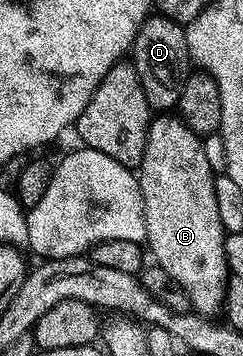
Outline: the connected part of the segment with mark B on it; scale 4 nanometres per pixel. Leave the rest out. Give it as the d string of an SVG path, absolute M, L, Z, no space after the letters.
M159 114L147 127L145 154L137 169L141 198L145 206L146 247L155 255L154 263L165 270L168 281L182 291L186 303L201 316L214 317L222 309L227 289L227 263L225 262L225 238L221 226L221 214L217 214L214 172L205 158L200 136L178 114Z

